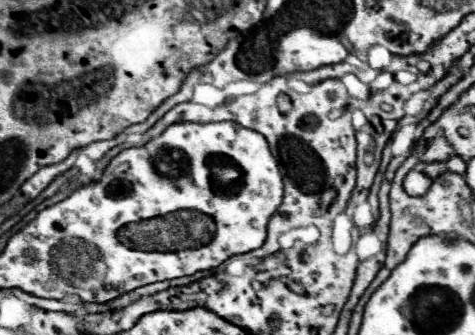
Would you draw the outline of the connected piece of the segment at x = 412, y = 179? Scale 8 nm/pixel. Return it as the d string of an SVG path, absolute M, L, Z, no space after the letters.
M412 169L408 175L406 175L406 183L402 185L404 187L404 191L410 195L410 197L418 197L418 195L424 195L428 189L430 189L430 185L432 185L432 179L426 175L426 173L422 173L422 171L418 171L418 169Z

